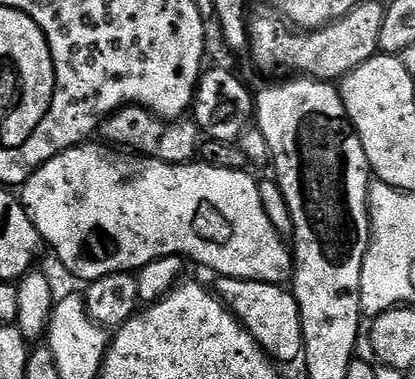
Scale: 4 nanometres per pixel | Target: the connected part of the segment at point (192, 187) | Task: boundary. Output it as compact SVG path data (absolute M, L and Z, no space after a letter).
M85 143L76 145L73 149L68 149L64 153L58 154L54 159L50 159L44 166L35 173L29 181L22 186L22 200L24 209L30 215L36 230L40 232L44 239L45 246L49 250L56 252L56 257L73 273L76 277L81 277L84 283L91 283L102 279L106 275L115 273L132 273L139 271L150 263L154 263L163 257L182 257L189 262L197 261L200 265L205 265L208 269L213 269L213 274L221 277L233 277L234 279L250 279L251 281L261 281L271 285L284 285L291 282L294 276L294 253L285 238L278 231L274 231L274 223L270 223L270 218L262 207L262 195L257 178L251 177L251 172L239 169L230 171L222 167L205 165L203 163L189 163L186 165L171 165L165 161L156 161L152 157L142 157L133 155L128 151L121 151L116 147L109 147L107 144L92 145Z

